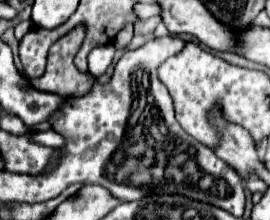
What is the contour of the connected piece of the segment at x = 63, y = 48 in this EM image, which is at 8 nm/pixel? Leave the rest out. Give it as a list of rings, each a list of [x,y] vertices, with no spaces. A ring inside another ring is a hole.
[[[78,24],[78,28],[72,28],[56,44],[52,44],[48,52],[46,72],[44,76],[30,80],[32,86],[38,90],[60,94],[62,98],[86,96],[86,92],[92,88],[96,80],[92,74],[78,72],[72,62],[82,42],[84,42],[84,24]]]

